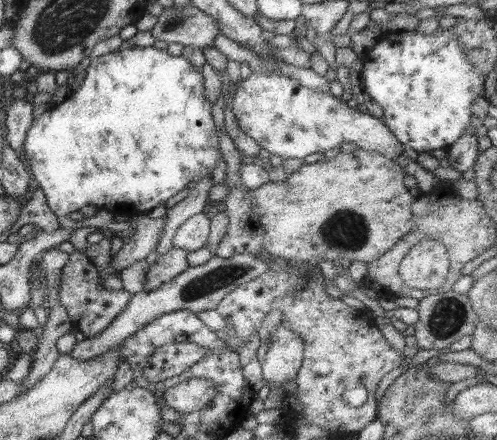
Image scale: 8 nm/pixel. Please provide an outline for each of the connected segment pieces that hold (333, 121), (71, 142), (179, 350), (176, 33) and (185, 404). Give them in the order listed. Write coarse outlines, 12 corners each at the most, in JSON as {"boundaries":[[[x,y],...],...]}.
{"boundaries":[[[280,72],[233,88],[242,132],[272,156],[344,142],[390,159],[382,118]],[[94,59],[24,139],[54,214],[147,214],[218,166],[200,68]],[[169,343],[152,353],[143,373],[172,379],[204,359],[195,343]],[[190,3],[163,9],[157,40],[203,49],[214,44],[216,21]],[[190,377],[167,391],[166,406],[186,415],[215,395],[210,379]]]}

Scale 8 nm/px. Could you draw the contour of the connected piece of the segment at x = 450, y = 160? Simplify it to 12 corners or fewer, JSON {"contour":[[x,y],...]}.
{"contour":[[478,128],[468,130],[448,148],[447,164],[458,172],[474,166]]}

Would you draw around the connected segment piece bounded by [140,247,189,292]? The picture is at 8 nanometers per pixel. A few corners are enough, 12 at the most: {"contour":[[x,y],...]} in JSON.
{"contour":[[172,247],[148,269],[144,290],[158,290],[189,268],[187,250]]}

